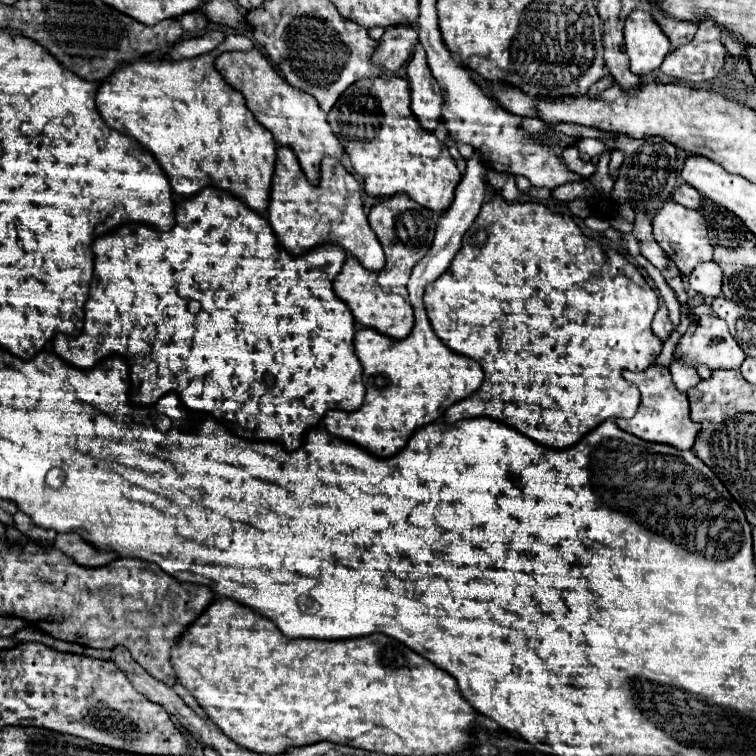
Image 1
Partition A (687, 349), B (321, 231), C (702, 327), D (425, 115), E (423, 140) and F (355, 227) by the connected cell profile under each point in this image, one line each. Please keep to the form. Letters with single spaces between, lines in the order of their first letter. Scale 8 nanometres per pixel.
A C
B F
D
E

